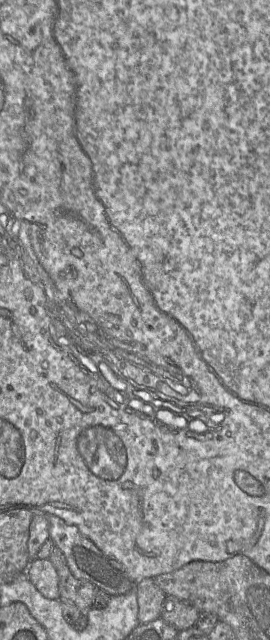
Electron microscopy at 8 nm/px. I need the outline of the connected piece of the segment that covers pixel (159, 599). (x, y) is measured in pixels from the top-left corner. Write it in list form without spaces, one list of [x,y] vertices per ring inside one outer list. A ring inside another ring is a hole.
[[[144,578],[135,584],[140,624],[149,623],[161,617],[165,592],[153,578]]]

